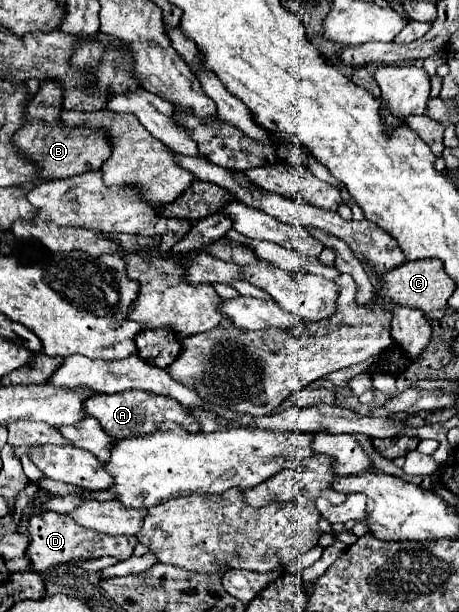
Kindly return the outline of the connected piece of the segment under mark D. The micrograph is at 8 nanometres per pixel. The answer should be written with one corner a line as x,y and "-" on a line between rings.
45,511
41,515
35,515
29,521
29,547
27,547
27,557
31,559
31,569
37,573
47,571
53,565
61,565
61,563
73,563
73,561
85,561
85,559
99,559
99,557
115,557
117,561
123,561
127,557
131,557
135,545
137,545
137,537
127,537
127,535
105,535
105,533
97,533
93,529
81,527
79,523
75,523
69,515
63,513
55,513
55,511

